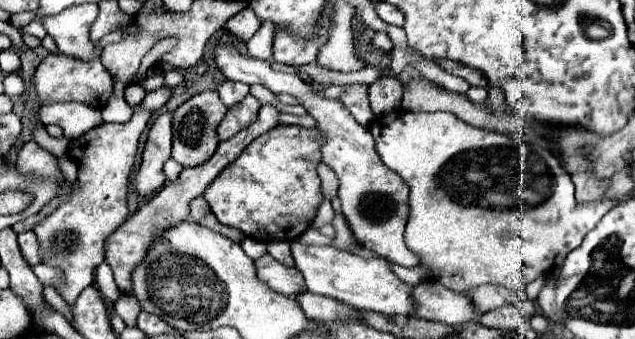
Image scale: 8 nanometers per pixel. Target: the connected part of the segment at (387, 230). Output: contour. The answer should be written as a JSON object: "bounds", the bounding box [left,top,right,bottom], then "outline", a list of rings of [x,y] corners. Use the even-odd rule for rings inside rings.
{"bounds":[213,45,421,267],"outline":[[[231,45],[215,47],[213,59],[219,71],[223,71],[223,75],[231,81],[241,81],[247,85],[261,83],[273,93],[289,93],[295,99],[299,99],[299,103],[307,109],[307,113],[317,121],[317,129],[325,135],[325,145],[321,147],[323,163],[327,163],[327,167],[333,169],[339,179],[339,199],[341,199],[343,215],[359,245],[375,251],[377,255],[387,257],[397,265],[417,267],[421,263],[419,255],[409,251],[403,241],[403,231],[409,215],[409,205],[407,205],[409,187],[397,173],[393,173],[379,161],[379,155],[375,153],[375,141],[369,129],[359,125],[353,119],[353,115],[347,109],[343,109],[343,103],[339,99],[321,97],[315,85],[301,81],[295,73],[287,75],[287,73],[273,71],[269,67],[269,61],[241,55]]]}

